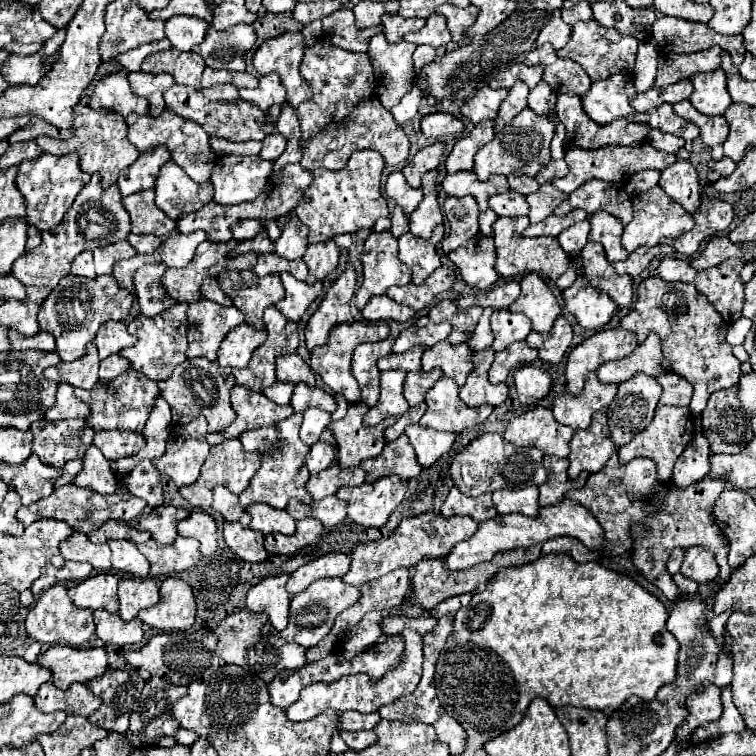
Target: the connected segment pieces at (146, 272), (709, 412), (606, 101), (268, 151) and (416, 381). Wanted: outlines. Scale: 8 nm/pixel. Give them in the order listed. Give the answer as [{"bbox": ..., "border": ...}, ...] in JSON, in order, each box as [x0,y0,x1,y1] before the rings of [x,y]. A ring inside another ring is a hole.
[{"bbox":[135,263,175,317],"border":[[[155,263],[155,265],[145,265],[135,275],[137,301],[139,301],[141,313],[145,317],[155,317],[157,313],[167,311],[175,303],[167,295],[165,287],[161,283],[163,273],[165,273],[165,265],[163,263]]]},{"bbox":[701,387,753,453],"border":[[[735,387],[731,389],[723,389],[723,391],[715,391],[709,397],[707,409],[701,413],[703,419],[703,435],[709,441],[711,453],[739,453],[751,439],[753,439],[753,431],[751,431],[751,417],[745,413],[745,409],[739,405],[737,399],[737,391]]]},{"bbox":[583,73,637,125],"border":[[[615,73],[603,81],[595,81],[589,93],[583,95],[585,113],[599,125],[607,125],[617,117],[633,113],[631,99],[637,95],[633,79]]]},{"bbox":[259,133,285,161],"border":[[[273,133],[273,135],[267,135],[263,139],[263,147],[259,151],[259,157],[263,159],[269,159],[269,161],[275,161],[277,157],[281,157],[281,153],[285,151],[285,139],[281,133]]]},{"bbox":[405,369,443,407],"border":[[[441,369],[407,373],[407,379],[405,379],[405,399],[409,401],[409,405],[411,407],[421,405],[425,401],[427,389],[433,387],[441,377],[443,377],[443,371]]]}]

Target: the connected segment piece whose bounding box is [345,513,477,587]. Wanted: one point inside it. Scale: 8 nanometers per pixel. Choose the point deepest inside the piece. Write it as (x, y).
(428, 536)

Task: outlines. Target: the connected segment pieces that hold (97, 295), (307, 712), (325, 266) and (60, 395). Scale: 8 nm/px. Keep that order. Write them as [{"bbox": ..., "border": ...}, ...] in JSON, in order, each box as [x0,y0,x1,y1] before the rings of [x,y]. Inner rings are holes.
[{"bbox":[39,275,133,361],"border":[[[67,275],[59,281],[59,285],[49,293],[49,297],[41,303],[41,309],[39,309],[39,329],[41,331],[47,331],[55,337],[57,341],[57,353],[63,361],[75,361],[79,359],[83,353],[85,353],[85,345],[95,337],[97,329],[101,323],[113,319],[113,321],[125,321],[127,315],[129,315],[129,309],[131,309],[131,303],[133,303],[133,297],[129,295],[129,291],[121,289],[115,281],[113,275],[99,275],[95,279],[87,279],[87,277],[79,277],[79,275]]]},{"bbox":[287,629,423,721],"border":[[[407,629],[401,633],[405,639],[405,657],[399,663],[399,669],[389,671],[379,683],[371,683],[367,679],[365,673],[357,673],[357,675],[347,675],[341,677],[335,683],[311,683],[303,689],[301,697],[297,703],[293,703],[287,709],[287,717],[291,721],[307,721],[319,713],[323,713],[325,709],[337,709],[337,711],[349,711],[355,709],[359,713],[371,713],[371,711],[379,711],[383,705],[389,705],[393,701],[397,701],[403,695],[409,695],[415,691],[419,679],[421,679],[421,663],[423,663],[423,641],[421,635]]]},{"bbox":[303,241,339,285],"border":[[[323,241],[315,245],[307,245],[307,253],[303,261],[309,265],[307,283],[313,285],[317,279],[325,279],[339,263],[339,247],[335,241]]]},{"bbox":[45,383,89,421],"border":[[[63,383],[57,389],[57,399],[51,409],[47,409],[45,419],[59,421],[59,419],[73,419],[73,417],[87,417],[89,407],[73,395],[73,387]]]}]

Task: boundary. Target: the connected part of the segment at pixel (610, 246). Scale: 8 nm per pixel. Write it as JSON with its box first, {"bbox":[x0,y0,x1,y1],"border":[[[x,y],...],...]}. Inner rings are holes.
{"bbox":[589,213,629,263],"border":[[[593,213],[589,217],[591,221],[591,233],[589,233],[589,241],[597,241],[603,243],[607,259],[611,263],[623,261],[629,257],[629,253],[623,249],[621,245],[621,233],[623,233],[623,223],[617,221],[617,217],[611,217],[609,213]]]}

